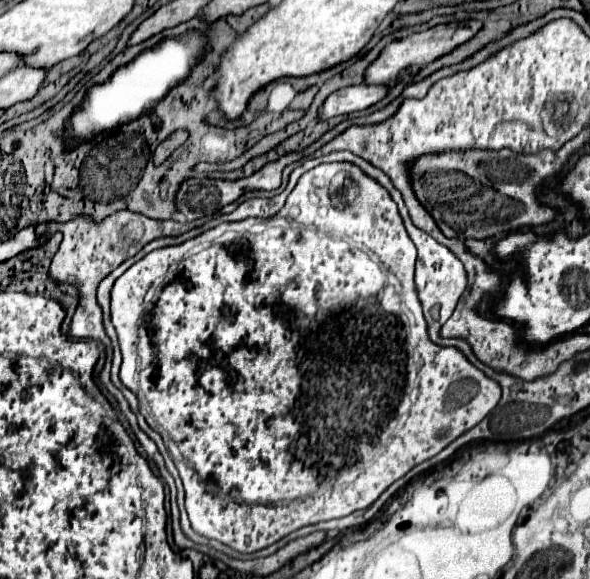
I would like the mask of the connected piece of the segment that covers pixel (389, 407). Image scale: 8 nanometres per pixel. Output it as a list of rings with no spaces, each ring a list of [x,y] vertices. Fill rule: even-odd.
[[[329,163],[329,165],[319,165],[319,167],[311,169],[309,173],[305,173],[305,175],[299,179],[297,187],[295,187],[293,193],[287,197],[287,205],[281,209],[281,213],[267,219],[267,223],[271,223],[271,225],[265,227],[263,231],[225,231],[225,233],[219,235],[213,243],[203,243],[203,241],[201,241],[201,235],[199,235],[199,237],[195,237],[195,239],[191,239],[191,241],[187,241],[187,243],[183,243],[183,245],[179,245],[179,247],[165,247],[165,249],[151,251],[151,253],[145,255],[139,263],[135,263],[129,271],[125,271],[125,273],[115,281],[113,291],[111,291],[111,321],[113,321],[115,329],[117,329],[119,346],[122,353],[122,364],[119,371],[120,380],[122,383],[125,383],[125,387],[128,389],[133,389],[133,391],[139,389],[139,393],[135,393],[135,395],[137,395],[137,399],[139,399],[141,413],[143,413],[146,422],[153,427],[153,431],[156,431],[157,435],[162,437],[166,448],[169,449],[169,455],[171,455],[171,459],[175,467],[177,467],[179,477],[181,481],[183,481],[183,487],[185,487],[185,507],[187,507],[187,513],[189,513],[191,527],[193,527],[197,533],[201,533],[201,535],[205,535],[205,537],[209,537],[209,539],[217,539],[217,541],[221,541],[221,543],[225,543],[225,545],[237,549],[239,553],[255,553],[255,551],[259,551],[259,549],[265,549],[265,547],[273,545],[275,541],[283,539],[285,535],[289,535],[289,533],[293,533],[293,531],[297,531],[297,529],[301,529],[301,527],[305,527],[305,525],[313,525],[313,523],[319,523],[319,521],[329,521],[329,519],[345,517],[345,515],[355,513],[355,511],[359,511],[359,509],[367,509],[371,503],[375,503],[375,501],[379,499],[379,495],[381,495],[391,483],[395,483],[397,479],[401,479],[407,471],[411,471],[411,469],[417,467],[419,463],[423,463],[423,461],[435,457],[437,453],[441,453],[449,443],[453,443],[453,441],[455,441],[459,435],[463,435],[465,431],[473,429],[483,417],[487,417],[487,415],[495,409],[495,405],[497,405],[499,399],[501,399],[501,387],[499,387],[495,381],[491,381],[489,377],[485,377],[477,367],[473,367],[471,363],[467,363],[465,357],[461,359],[461,355],[463,355],[461,351],[457,351],[457,349],[453,349],[453,347],[437,347],[437,345],[433,345],[433,343],[427,339],[427,327],[425,327],[425,319],[423,319],[423,313],[421,313],[421,303],[419,303],[419,299],[417,299],[417,295],[415,295],[415,283],[413,283],[413,271],[415,271],[415,259],[417,259],[415,245],[411,243],[411,239],[409,239],[409,235],[407,235],[407,231],[405,231],[405,227],[403,227],[403,221],[401,221],[401,217],[399,217],[399,211],[397,211],[397,207],[395,207],[395,201],[391,201],[389,193],[387,193],[377,181],[369,179],[359,167],[355,167],[355,165],[351,165],[351,163]],[[179,262],[180,268],[178,266],[173,281],[169,282],[166,277],[167,269],[169,269],[171,265],[179,265]],[[163,279],[165,283],[169,285],[165,285],[165,287],[161,289],[161,295],[159,295],[155,307],[151,309],[151,319],[145,319],[143,325],[139,327],[139,318],[143,316],[145,311],[143,306],[145,293],[147,293],[147,289],[156,281]],[[143,327],[147,327],[149,331],[159,333],[160,341],[154,341],[152,335],[148,331],[145,334]],[[390,355],[406,355],[407,357],[405,370],[406,379],[403,389],[399,389],[399,381],[383,381],[383,379],[387,379],[387,371],[391,371],[391,367],[381,367],[383,363],[379,363],[379,359],[377,358],[379,356]],[[349,449],[357,449],[357,457],[355,457],[355,453],[349,455]]]

